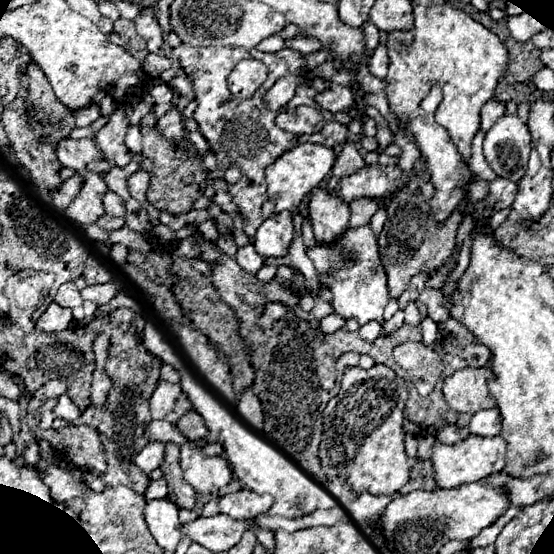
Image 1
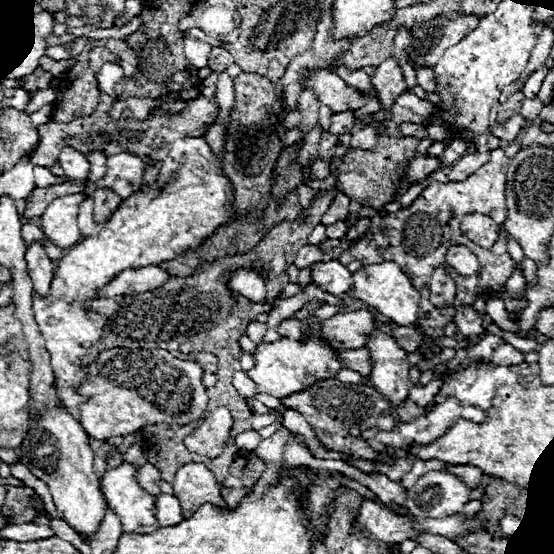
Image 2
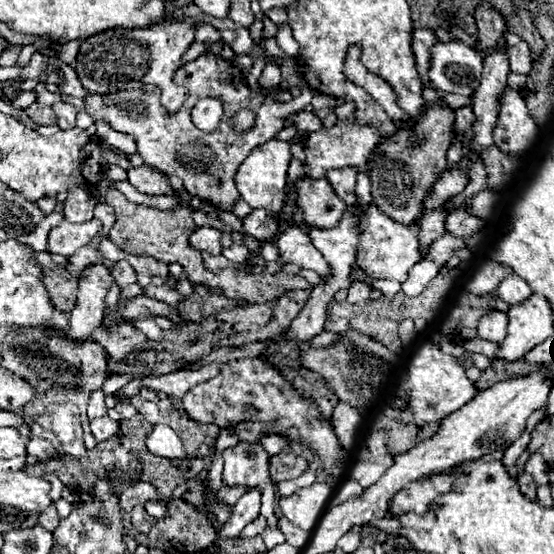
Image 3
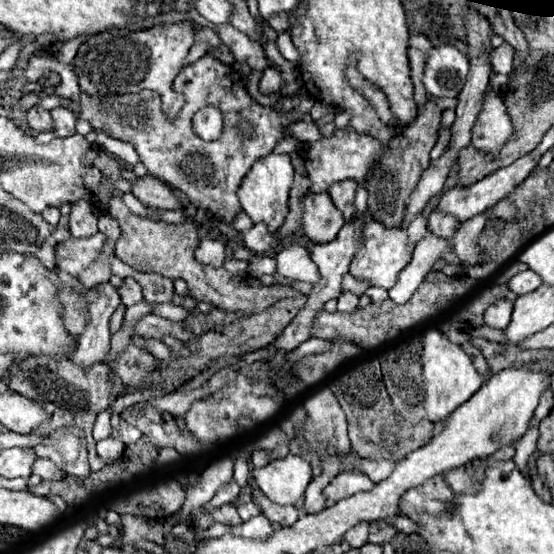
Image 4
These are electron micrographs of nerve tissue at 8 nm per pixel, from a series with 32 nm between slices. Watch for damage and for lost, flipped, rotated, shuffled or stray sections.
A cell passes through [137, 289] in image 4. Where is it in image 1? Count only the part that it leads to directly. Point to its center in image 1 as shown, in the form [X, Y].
[114, 205]

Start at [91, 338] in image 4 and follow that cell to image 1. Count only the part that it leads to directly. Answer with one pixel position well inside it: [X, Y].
[87, 207]

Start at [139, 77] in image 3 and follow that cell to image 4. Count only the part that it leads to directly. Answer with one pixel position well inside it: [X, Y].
[114, 61]

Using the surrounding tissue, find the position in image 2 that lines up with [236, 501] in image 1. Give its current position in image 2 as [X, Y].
[39, 255]

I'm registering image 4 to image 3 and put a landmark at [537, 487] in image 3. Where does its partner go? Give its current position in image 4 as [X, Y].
[551, 487]

